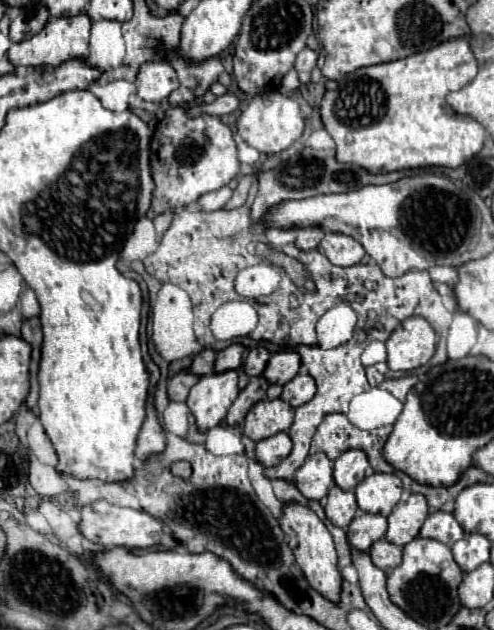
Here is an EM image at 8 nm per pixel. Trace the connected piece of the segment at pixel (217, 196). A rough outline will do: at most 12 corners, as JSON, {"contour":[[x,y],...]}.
{"contour":[[221,187],[197,199],[199,211],[219,211],[231,199],[231,189]]}

